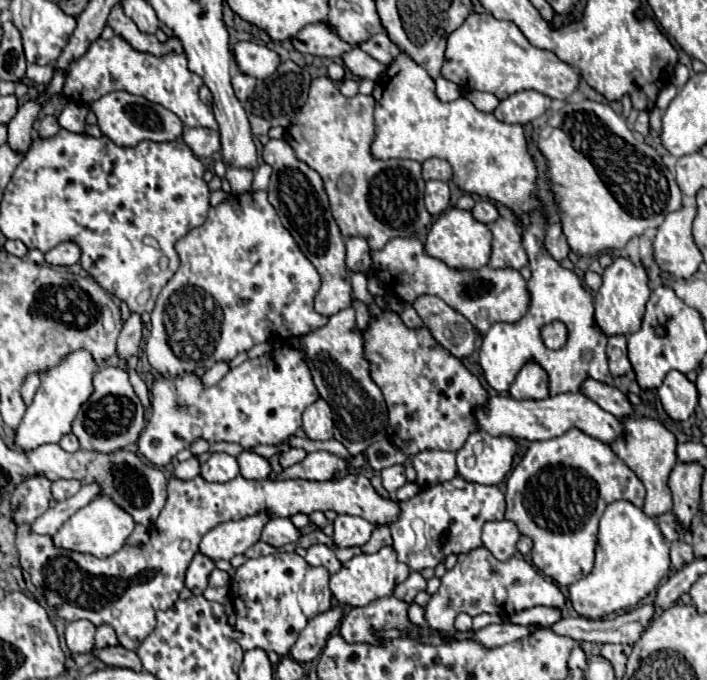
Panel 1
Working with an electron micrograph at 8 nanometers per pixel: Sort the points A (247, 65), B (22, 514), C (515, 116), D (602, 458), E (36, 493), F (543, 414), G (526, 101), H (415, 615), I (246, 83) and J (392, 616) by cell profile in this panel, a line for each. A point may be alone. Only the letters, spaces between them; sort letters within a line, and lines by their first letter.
A
B E
C G
D
F
H
I
J

